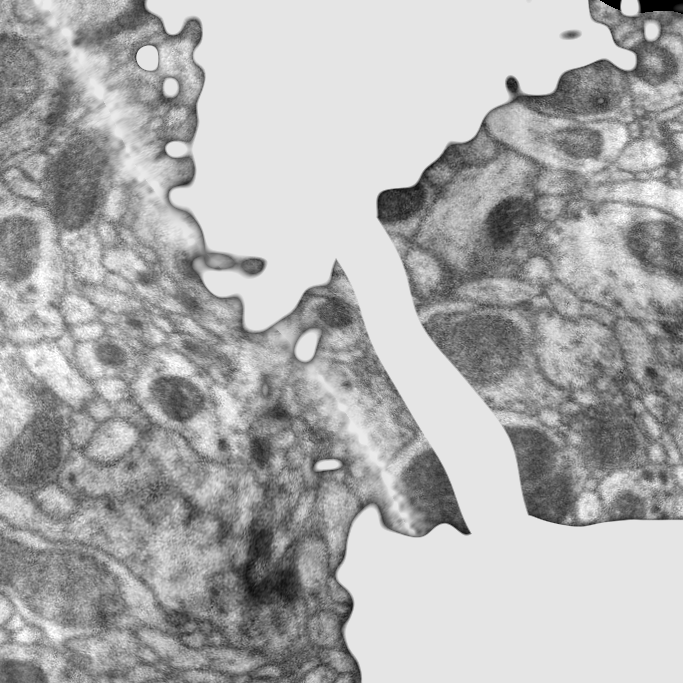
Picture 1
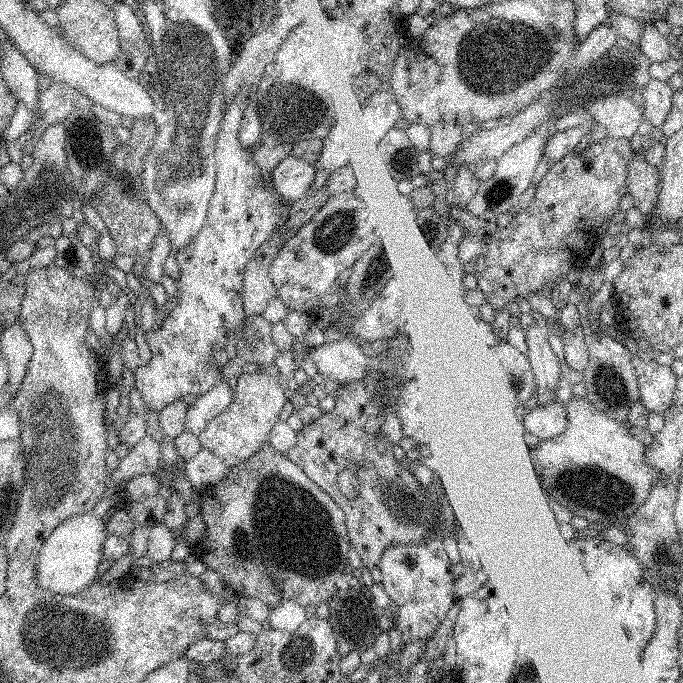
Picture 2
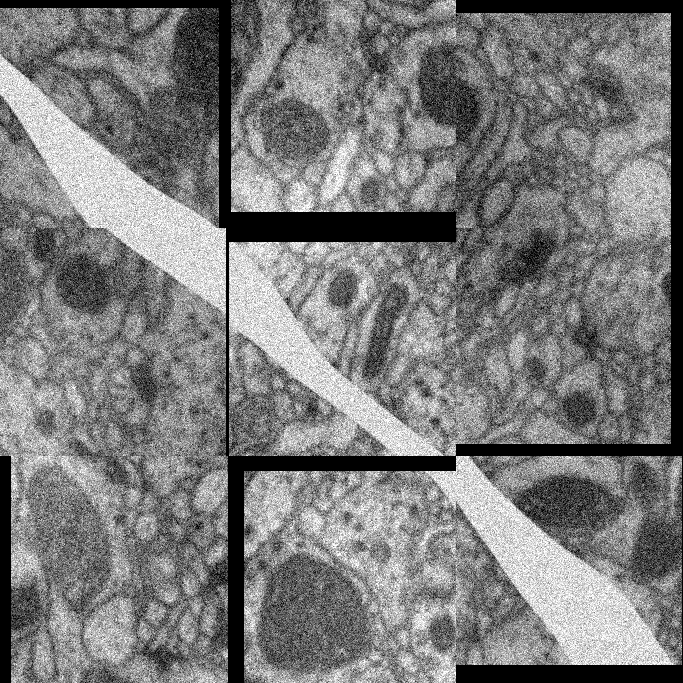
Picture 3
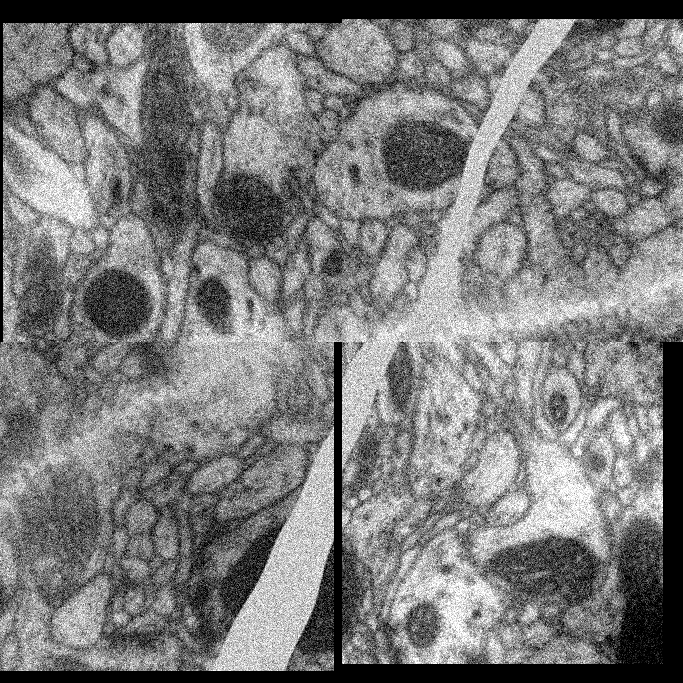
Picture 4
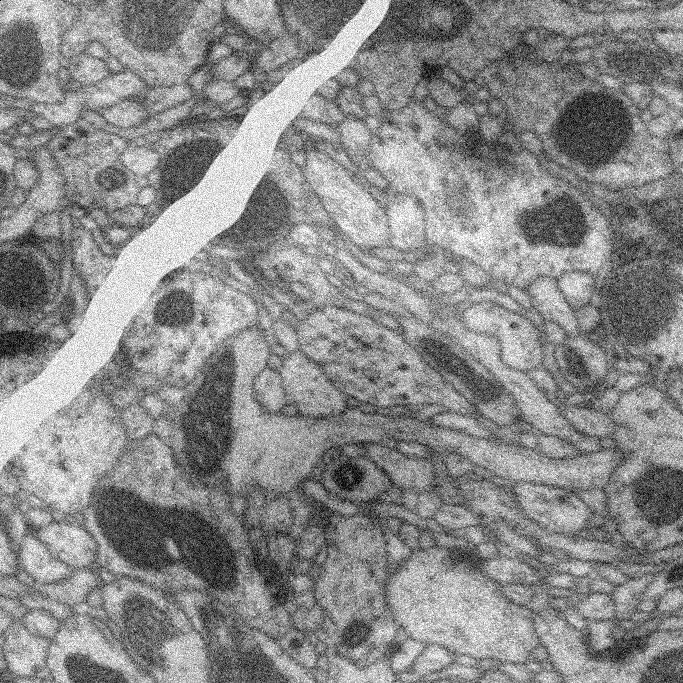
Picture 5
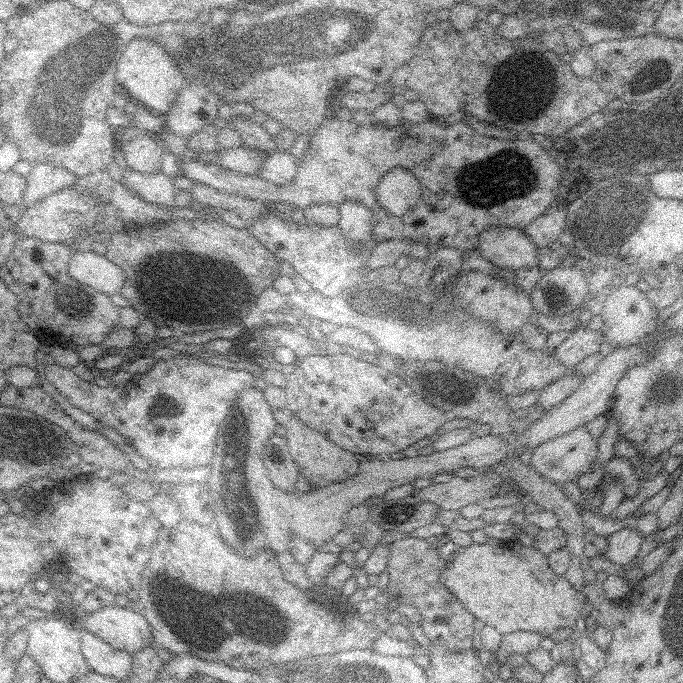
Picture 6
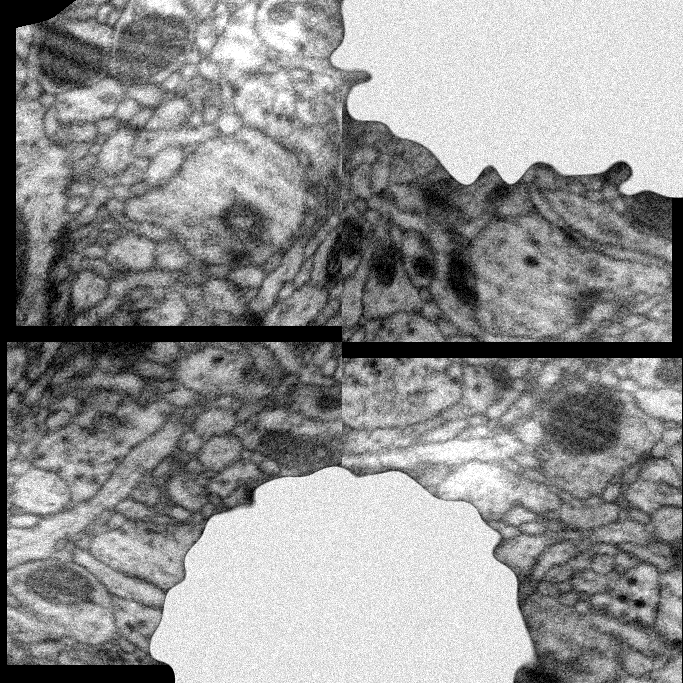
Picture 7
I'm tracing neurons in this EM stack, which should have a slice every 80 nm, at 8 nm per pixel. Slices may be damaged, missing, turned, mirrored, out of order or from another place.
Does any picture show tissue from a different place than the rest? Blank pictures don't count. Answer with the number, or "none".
none

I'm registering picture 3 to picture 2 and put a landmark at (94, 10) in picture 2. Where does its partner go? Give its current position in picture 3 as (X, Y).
(68, 83)

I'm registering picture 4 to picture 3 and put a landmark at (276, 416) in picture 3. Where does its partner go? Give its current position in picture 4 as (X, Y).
(314, 399)

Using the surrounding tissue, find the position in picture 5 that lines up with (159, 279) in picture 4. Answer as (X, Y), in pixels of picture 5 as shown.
(601, 175)

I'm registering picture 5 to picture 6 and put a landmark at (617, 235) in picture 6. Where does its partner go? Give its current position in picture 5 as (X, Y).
(645, 324)

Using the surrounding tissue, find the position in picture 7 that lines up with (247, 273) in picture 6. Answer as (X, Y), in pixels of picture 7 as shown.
(554, 455)

